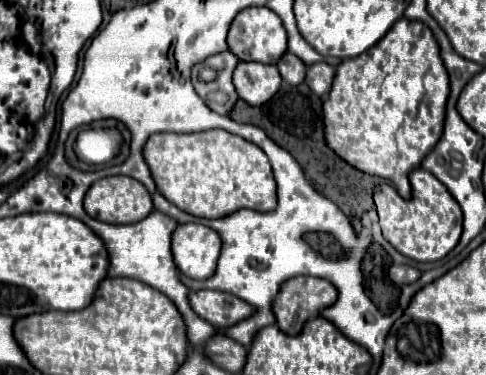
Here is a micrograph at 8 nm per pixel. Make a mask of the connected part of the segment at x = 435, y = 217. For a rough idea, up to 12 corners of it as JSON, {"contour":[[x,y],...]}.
{"contour":[[428,170],[404,200],[374,190],[382,234],[406,258],[440,260],[460,242],[462,210]]}

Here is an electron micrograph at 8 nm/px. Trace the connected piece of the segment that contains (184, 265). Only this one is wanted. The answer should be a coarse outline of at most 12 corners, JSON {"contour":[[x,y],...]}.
{"contour":[[180,224],[172,236],[178,270],[214,276],[222,240],[204,224]]}

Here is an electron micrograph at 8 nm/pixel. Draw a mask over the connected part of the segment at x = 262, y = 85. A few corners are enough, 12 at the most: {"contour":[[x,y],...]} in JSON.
{"contour":[[240,62],[234,86],[250,106],[262,106],[280,90],[276,66]]}

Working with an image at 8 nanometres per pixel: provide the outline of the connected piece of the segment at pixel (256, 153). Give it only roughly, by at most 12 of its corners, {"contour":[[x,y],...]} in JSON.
{"contour":[[226,130],[152,134],[158,190],[188,214],[278,206],[264,150]]}

